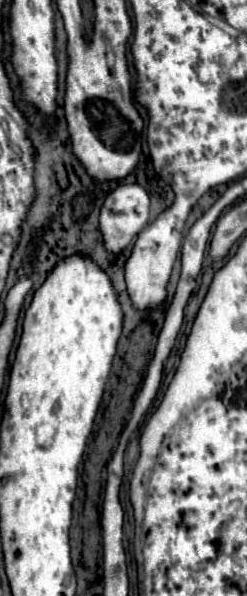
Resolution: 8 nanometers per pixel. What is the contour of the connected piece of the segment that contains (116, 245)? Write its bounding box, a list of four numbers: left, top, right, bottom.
[100,183,150,254]

